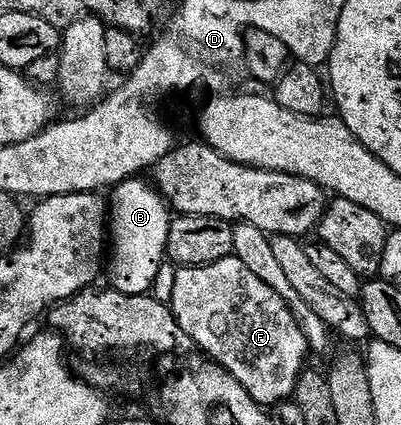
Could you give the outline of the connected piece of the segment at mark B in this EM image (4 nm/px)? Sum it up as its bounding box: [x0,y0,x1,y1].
[107,179,171,295]

